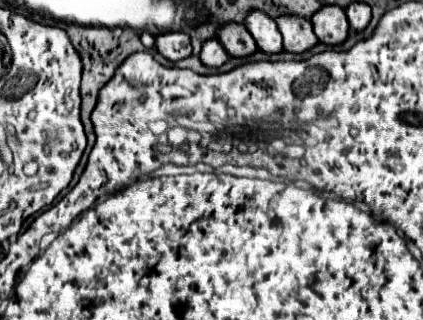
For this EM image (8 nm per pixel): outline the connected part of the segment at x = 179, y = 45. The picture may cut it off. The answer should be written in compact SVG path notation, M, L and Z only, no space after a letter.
M166 32L166 34L156 36L156 48L164 58L172 62L192 56L190 36L186 36L184 32Z

